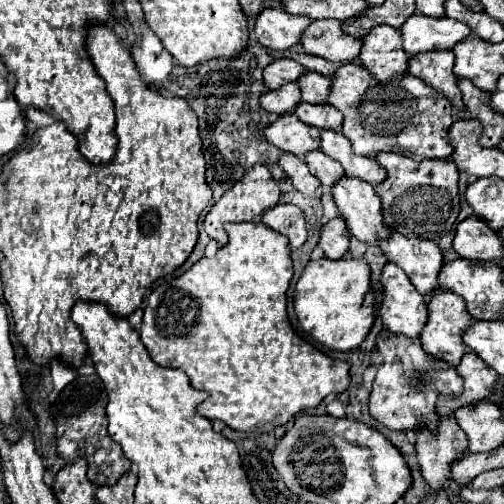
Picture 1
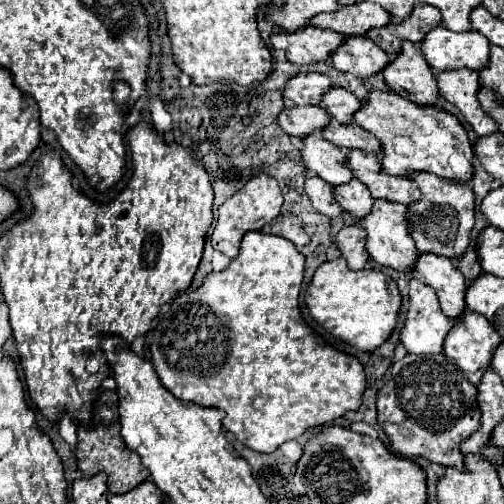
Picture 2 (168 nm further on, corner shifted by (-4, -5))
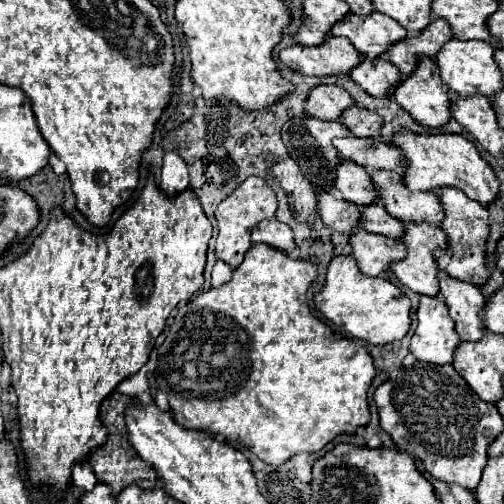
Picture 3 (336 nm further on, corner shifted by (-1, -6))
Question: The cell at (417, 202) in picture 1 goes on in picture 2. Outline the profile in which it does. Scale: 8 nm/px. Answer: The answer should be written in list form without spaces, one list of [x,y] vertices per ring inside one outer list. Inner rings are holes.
[[[413,173],[413,181],[419,185],[423,197],[409,205],[409,223],[411,235],[421,253],[433,253],[459,261],[469,247],[469,237],[475,225],[475,193],[469,183],[455,183],[441,179],[433,173]]]

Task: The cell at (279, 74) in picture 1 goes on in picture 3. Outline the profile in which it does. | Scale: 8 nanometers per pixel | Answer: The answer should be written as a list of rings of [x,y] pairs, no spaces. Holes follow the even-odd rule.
[[[320,84],[314,86],[304,102],[306,114],[320,118],[320,120],[338,120],[342,110],[354,104],[350,94],[334,84]]]

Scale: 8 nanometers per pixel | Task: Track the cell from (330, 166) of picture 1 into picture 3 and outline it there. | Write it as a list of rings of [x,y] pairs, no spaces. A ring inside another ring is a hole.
[[[380,202],[360,206],[360,226],[366,232],[384,234],[384,236],[390,236],[390,238],[400,238],[400,234],[404,232],[402,222],[398,218],[390,216]]]

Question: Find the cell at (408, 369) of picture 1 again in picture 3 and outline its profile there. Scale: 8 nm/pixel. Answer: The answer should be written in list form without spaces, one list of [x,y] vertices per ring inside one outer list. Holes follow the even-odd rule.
[[[414,362],[402,380],[388,380],[374,392],[374,402],[380,414],[380,426],[386,430],[396,446],[410,456],[418,456],[424,468],[438,480],[448,484],[460,484],[466,490],[474,490],[480,482],[482,468],[486,466],[486,444],[502,430],[502,416],[494,404],[476,396],[452,364],[434,366],[430,362]]]

